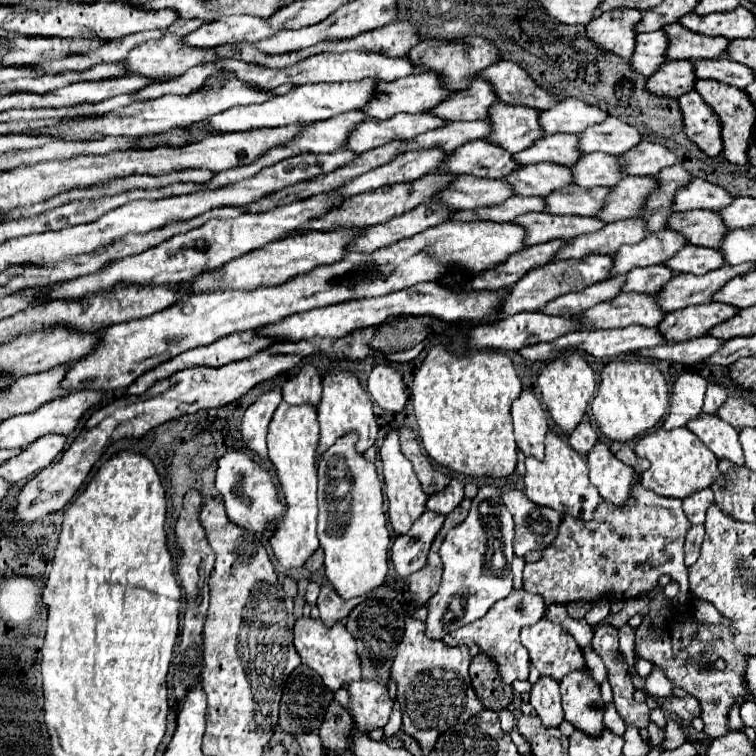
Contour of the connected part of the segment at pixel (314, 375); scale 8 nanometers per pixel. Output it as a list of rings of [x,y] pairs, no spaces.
[[[306,363],[294,377],[290,377],[286,381],[286,385],[282,387],[282,395],[284,401],[290,405],[302,405],[302,403],[312,403],[318,405],[320,403],[320,393],[322,393],[322,385],[320,385],[320,373],[316,369],[316,365]]]

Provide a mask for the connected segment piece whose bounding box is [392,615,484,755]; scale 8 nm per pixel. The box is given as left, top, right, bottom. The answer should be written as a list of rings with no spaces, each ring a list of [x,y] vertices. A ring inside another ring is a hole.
[[[406,615],[404,637],[392,663],[392,679],[398,685],[396,699],[404,715],[402,731],[418,739],[424,755],[434,749],[438,735],[458,723],[468,721],[472,715],[484,709],[482,701],[478,701],[478,695],[470,685],[468,665],[470,653],[466,645],[450,647],[444,641],[430,641],[430,637],[426,637],[426,623]]]

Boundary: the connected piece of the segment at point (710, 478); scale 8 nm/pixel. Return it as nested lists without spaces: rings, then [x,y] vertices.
[[[664,427],[644,435],[636,447],[634,447],[638,457],[646,457],[650,461],[650,469],[642,473],[642,485],[646,489],[652,489],[658,495],[664,497],[688,497],[690,493],[710,487],[714,481],[718,481],[718,459],[694,433],[690,433],[688,427],[678,427],[672,431],[666,431]]]

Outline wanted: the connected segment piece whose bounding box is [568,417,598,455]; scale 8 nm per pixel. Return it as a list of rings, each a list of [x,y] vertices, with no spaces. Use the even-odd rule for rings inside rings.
[[[584,417],[584,419],[580,421],[580,425],[570,433],[568,443],[570,443],[578,453],[586,455],[586,453],[594,447],[596,437],[598,437],[598,435],[596,435],[596,431],[594,431],[592,423],[588,421],[588,417]]]

